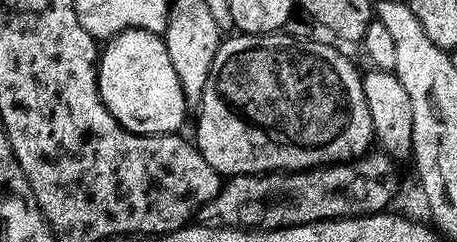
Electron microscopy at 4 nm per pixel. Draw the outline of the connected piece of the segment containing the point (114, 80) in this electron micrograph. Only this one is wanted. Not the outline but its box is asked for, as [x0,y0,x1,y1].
[99,28,189,136]

